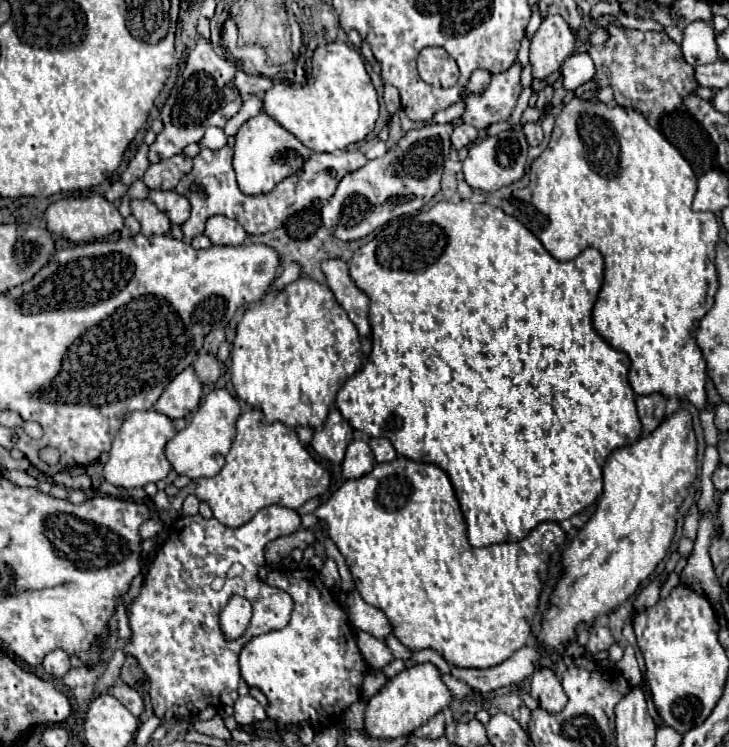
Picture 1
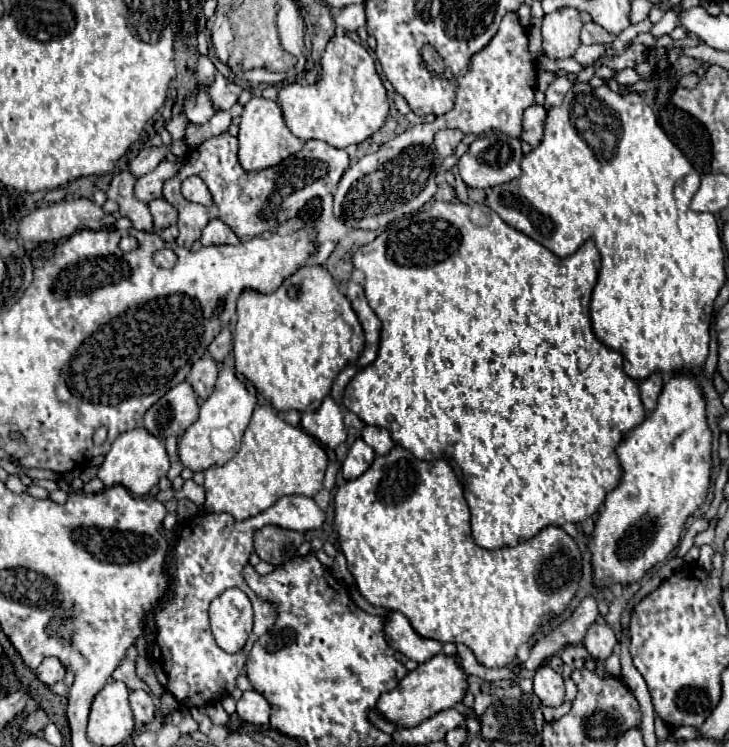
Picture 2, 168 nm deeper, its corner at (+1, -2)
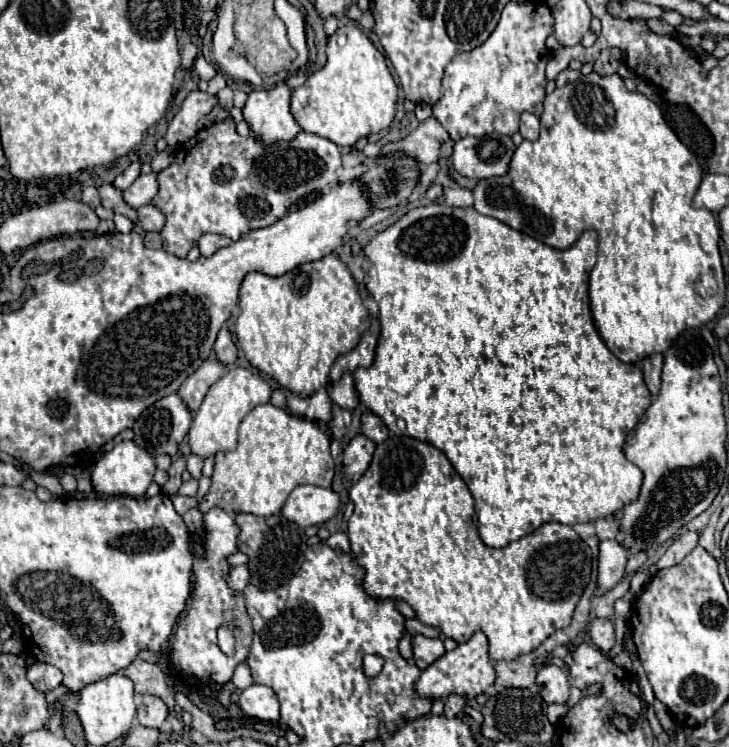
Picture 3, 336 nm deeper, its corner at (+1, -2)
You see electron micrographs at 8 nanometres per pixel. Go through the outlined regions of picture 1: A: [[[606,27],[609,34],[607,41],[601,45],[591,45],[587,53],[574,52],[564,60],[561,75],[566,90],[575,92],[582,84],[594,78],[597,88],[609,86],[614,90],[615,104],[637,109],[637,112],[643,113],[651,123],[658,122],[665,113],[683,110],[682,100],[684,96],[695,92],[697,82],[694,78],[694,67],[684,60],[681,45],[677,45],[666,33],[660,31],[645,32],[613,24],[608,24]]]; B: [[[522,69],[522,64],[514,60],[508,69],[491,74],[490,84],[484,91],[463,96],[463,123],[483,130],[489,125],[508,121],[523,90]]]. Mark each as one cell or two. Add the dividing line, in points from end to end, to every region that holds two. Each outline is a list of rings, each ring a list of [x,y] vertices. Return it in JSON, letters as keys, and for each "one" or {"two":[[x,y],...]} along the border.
{"A":{"two":[[587,53],[595,67],[594,77]]},"B":"one"}

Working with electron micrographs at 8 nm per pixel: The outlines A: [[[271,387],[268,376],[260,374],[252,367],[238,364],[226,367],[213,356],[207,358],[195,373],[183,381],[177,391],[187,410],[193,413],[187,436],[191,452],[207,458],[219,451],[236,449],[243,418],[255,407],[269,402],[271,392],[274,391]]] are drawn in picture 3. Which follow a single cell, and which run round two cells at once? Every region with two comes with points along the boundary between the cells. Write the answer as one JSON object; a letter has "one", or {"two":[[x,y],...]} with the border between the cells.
{"A":{"two":[[227,367],[206,391],[200,405],[193,413]]}}

